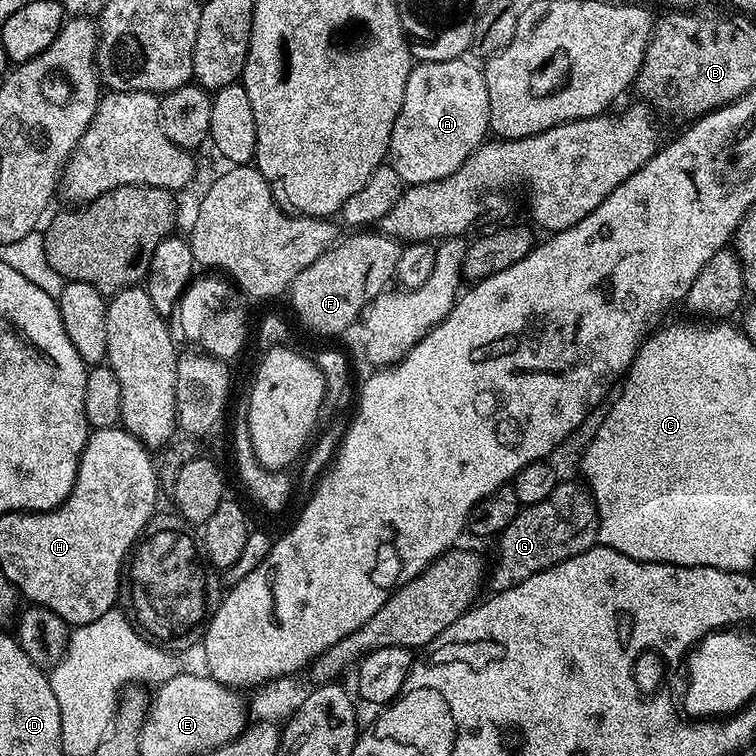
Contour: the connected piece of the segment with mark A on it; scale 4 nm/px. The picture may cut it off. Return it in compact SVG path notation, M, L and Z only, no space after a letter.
M468 58L442 62L425 60L417 63L410 78L406 78L402 110L398 110L386 157L405 185L438 182L454 174L454 170L485 143L490 132L490 98L486 94L483 71L471 62Z

